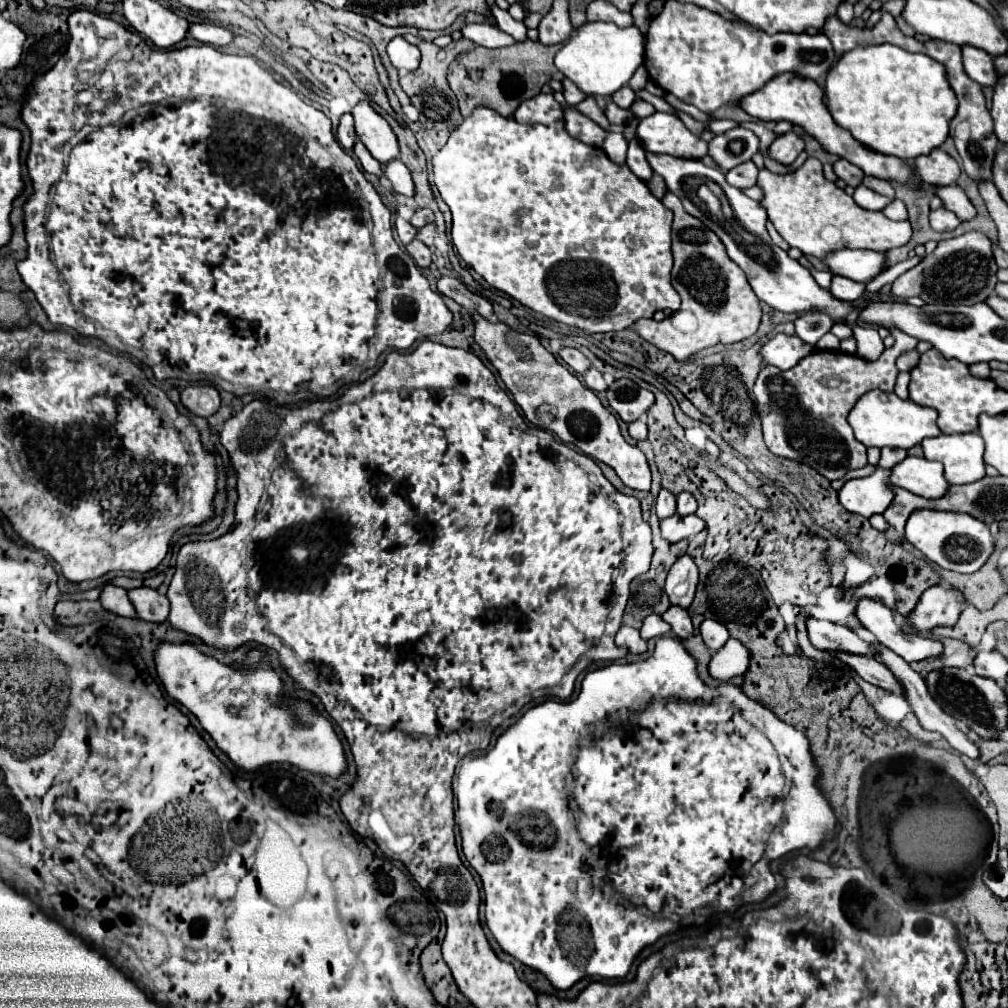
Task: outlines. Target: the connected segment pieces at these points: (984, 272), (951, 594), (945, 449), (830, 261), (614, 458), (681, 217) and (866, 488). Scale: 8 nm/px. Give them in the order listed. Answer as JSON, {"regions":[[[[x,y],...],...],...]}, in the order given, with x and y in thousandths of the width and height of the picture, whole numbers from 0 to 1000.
{"regions":[[[[970,229],[956,231],[946,237],[933,239],[931,245],[917,255],[909,265],[895,271],[885,281],[885,293],[901,297],[915,295],[919,301],[948,301],[948,303],[968,303],[978,299],[986,291],[988,283],[988,261],[984,257],[984,241],[978,233]]],[[[927,580],[919,584],[903,606],[903,622],[909,626],[923,626],[927,622],[944,622],[954,608],[954,588],[948,582]]],[[[968,428],[917,436],[915,447],[921,457],[937,461],[937,471],[942,481],[966,479],[978,471],[974,455],[976,438]]],[[[837,247],[837,249],[823,251],[817,257],[817,261],[823,265],[827,273],[835,273],[845,279],[861,281],[875,271],[875,265],[879,263],[879,251]]],[[[474,311],[470,313],[470,322],[472,340],[496,368],[498,378],[528,422],[548,428],[560,439],[571,441],[579,451],[605,461],[621,483],[645,487],[645,463],[639,449],[619,438],[611,414],[595,400],[589,388],[579,384],[530,332],[514,330],[500,320],[488,320]]],[[[661,189],[657,201],[669,211],[667,283],[677,295],[677,305],[657,318],[631,318],[629,328],[673,358],[679,358],[700,344],[732,340],[746,334],[754,324],[756,305],[754,297],[748,293],[748,287],[742,283],[738,269],[728,259],[724,259],[724,255],[720,253],[720,245],[712,237],[712,233],[708,233],[708,229],[702,227],[696,219],[679,209],[673,195]]],[[[869,465],[861,473],[839,477],[831,487],[835,503],[857,513],[863,513],[865,509],[877,509],[887,495],[887,489],[881,483],[881,471],[881,465]]]]}

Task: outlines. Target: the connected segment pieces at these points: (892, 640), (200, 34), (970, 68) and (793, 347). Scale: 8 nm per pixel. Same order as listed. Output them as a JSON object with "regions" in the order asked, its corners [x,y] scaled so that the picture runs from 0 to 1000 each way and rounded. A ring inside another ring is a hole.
{"regions":[[[[853,594],[849,600],[849,612],[875,640],[901,658],[931,652],[935,648],[933,638],[895,626],[887,616],[885,606],[867,594]]],[[[194,23],[194,25],[188,25],[188,35],[194,41],[204,43],[204,45],[210,45],[210,47],[226,45],[232,39],[232,33],[228,29],[218,27],[218,25],[210,25],[210,23]]],[[[952,47],[954,49],[954,64],[962,78],[972,84],[988,84],[988,72],[984,64],[984,57],[970,47]]],[[[770,332],[762,340],[756,342],[756,360],[760,362],[770,362],[774,366],[784,366],[788,364],[798,352],[806,350],[808,344],[802,340],[796,340],[790,332]]]]}

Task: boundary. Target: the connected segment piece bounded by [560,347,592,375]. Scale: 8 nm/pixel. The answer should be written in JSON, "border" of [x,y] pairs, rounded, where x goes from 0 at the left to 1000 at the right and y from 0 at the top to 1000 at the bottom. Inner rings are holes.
{"border":[[[560,344],[558,348],[556,348],[556,354],[558,354],[558,358],[562,360],[562,362],[565,362],[571,370],[575,370],[575,372],[579,372],[581,370],[581,364],[587,364],[587,360],[573,348],[573,346],[569,346],[569,344]]]}

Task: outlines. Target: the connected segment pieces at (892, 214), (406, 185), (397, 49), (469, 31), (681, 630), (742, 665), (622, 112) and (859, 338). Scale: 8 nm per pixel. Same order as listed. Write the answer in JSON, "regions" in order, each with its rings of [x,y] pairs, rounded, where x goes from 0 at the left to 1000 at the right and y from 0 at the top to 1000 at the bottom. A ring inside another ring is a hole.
{"regions":[[[[887,197],[885,201],[881,201],[881,203],[875,207],[875,211],[877,211],[881,217],[885,217],[885,219],[895,219],[895,217],[901,217],[899,205],[897,205],[897,201],[895,201],[893,197]]],[[[393,158],[391,162],[385,162],[383,164],[383,170],[381,174],[385,176],[385,180],[389,182],[389,188],[401,195],[411,195],[411,180],[409,180],[409,174],[405,170],[405,166]]],[[[393,37],[385,43],[385,57],[395,70],[413,70],[417,63],[417,51],[413,45]]],[[[466,23],[466,25],[460,25],[456,29],[456,33],[458,33],[460,39],[466,39],[466,41],[470,41],[474,45],[484,47],[484,49],[510,43],[510,39],[506,39],[506,35],[502,35],[500,31],[496,31],[494,27],[488,27],[484,23]]],[[[665,602],[665,604],[657,610],[657,614],[659,614],[661,618],[665,618],[667,626],[669,626],[671,632],[675,632],[675,634],[683,634],[683,632],[687,630],[687,626],[688,626],[688,624],[687,624],[687,616],[685,616],[681,604],[677,604],[677,602]]],[[[722,634],[720,640],[706,650],[702,668],[706,674],[720,678],[728,672],[738,670],[738,666],[742,664],[742,652],[744,648],[736,638],[732,638],[732,634]]],[[[605,100],[603,104],[601,104],[601,118],[607,122],[607,124],[623,124],[623,122],[627,122],[627,118],[629,118],[629,114],[627,112],[623,112],[623,108],[617,108],[617,106],[613,106],[611,102]]],[[[847,322],[845,326],[847,326],[849,342],[851,342],[849,352],[859,356],[859,358],[871,356],[877,348],[877,340],[875,340],[871,328],[867,324],[851,324],[851,322]]]]}

